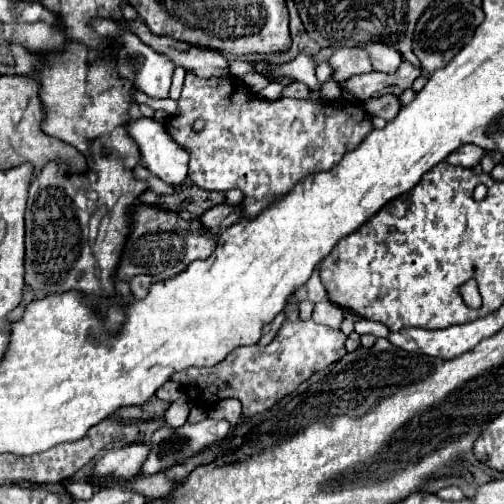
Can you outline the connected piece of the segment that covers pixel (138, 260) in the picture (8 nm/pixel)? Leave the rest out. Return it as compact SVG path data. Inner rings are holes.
M141 204L135 212L133 232L127 238L121 264L117 268L117 280L131 280L139 274L151 274L155 280L167 280L181 274L191 262L205 260L217 248L217 236L207 232L199 218L183 220L177 212L163 210L159 206Z

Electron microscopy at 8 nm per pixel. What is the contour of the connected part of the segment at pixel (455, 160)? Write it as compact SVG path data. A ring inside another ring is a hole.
M467 144L467 146L461 146L459 150L455 150L455 152L447 158L447 162L449 162L449 164L461 164L461 166L473 168L475 164L479 164L479 160L483 158L483 154L485 154L485 152L483 152L481 148Z

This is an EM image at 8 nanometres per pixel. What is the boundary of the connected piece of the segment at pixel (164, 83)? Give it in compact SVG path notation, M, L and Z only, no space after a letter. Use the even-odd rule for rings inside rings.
M125 32L125 48L117 52L117 70L123 78L131 80L137 90L153 98L167 98L173 72L173 64L167 56L155 52L143 44L133 32Z

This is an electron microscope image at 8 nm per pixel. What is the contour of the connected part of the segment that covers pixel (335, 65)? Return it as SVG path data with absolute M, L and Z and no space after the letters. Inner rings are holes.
M339 48L329 58L329 66L333 70L333 82L345 84L351 76L373 70L369 64L369 56L365 56L363 48Z

